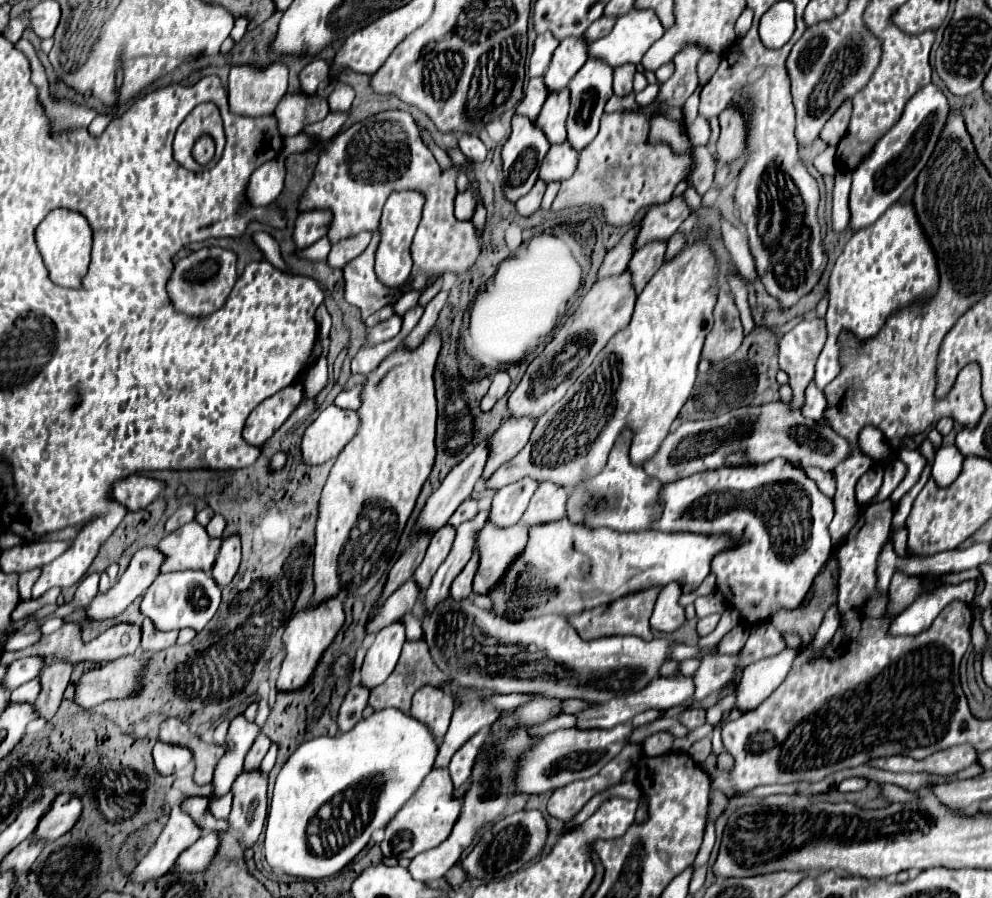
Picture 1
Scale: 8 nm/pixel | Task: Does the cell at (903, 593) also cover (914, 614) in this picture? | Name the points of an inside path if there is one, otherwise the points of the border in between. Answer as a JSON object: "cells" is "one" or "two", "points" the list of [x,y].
{"cells":"two","points":[[890,622],[899,613],[907,609],[909,605],[912,605],[913,601],[925,591]]}

